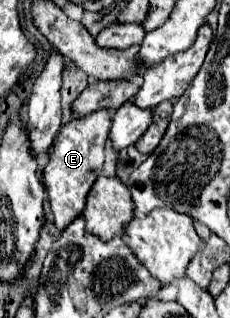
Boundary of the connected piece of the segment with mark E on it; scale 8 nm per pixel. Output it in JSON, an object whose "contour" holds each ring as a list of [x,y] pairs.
{"contour":[[[98,110],[98,112],[90,112],[84,118],[72,118],[56,136],[50,160],[42,172],[42,182],[48,194],[52,222],[60,230],[64,230],[84,210],[86,196],[94,180],[102,172],[108,130],[110,130],[110,110]]]}

